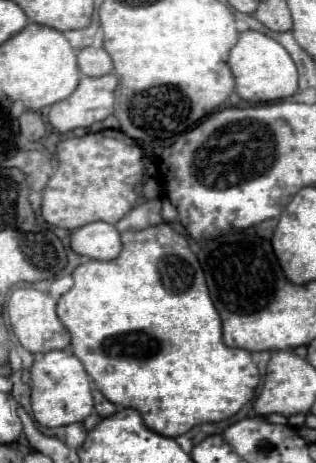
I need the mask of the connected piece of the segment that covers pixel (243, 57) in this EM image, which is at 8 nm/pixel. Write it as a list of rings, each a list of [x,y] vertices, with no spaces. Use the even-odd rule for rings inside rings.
[[[245,31],[241,33],[239,41],[229,53],[229,67],[235,75],[237,93],[243,101],[249,103],[267,103],[285,99],[297,93],[297,67],[291,55],[279,45],[275,39],[259,33],[259,31]]]

